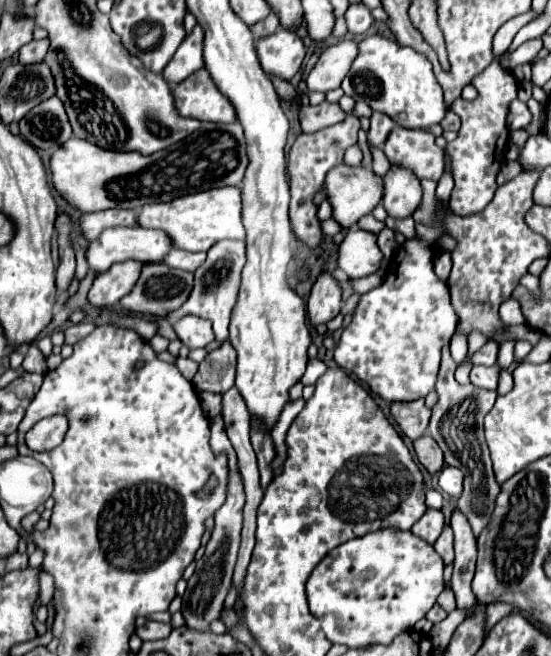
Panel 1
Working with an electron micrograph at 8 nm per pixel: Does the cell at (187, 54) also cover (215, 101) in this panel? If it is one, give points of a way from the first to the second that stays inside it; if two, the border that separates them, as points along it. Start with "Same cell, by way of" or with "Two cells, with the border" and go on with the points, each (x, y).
Two cells, with the border (172, 88), (176, 88), (176, 85), (182, 83), (184, 79), (190, 78), (190, 75), (204, 68)

